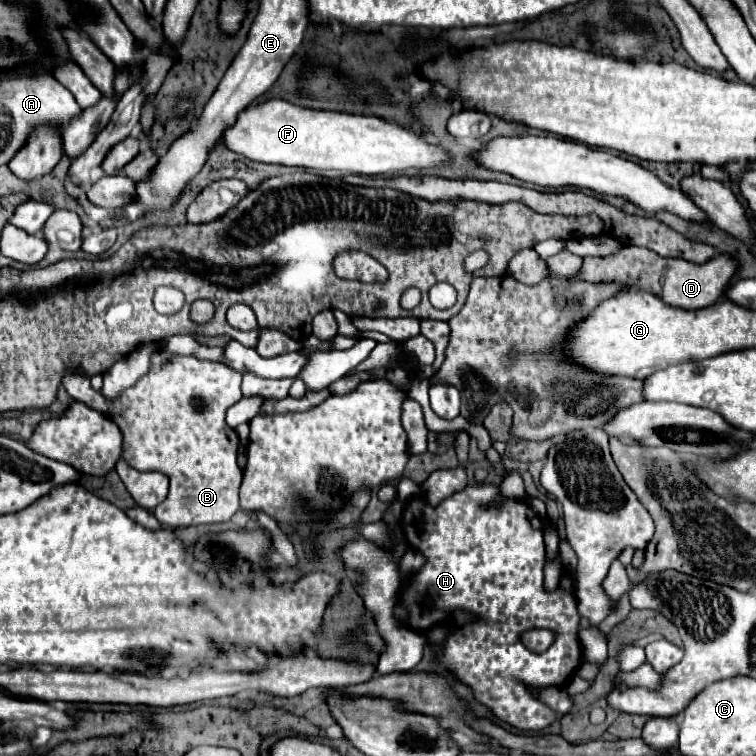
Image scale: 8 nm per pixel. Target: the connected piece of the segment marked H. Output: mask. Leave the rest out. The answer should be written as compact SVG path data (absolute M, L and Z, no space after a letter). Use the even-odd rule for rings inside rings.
M473 485L473 487L465 487L461 493L455 493L455 495L447 497L447 499L441 501L437 507L429 507L427 501L425 501L423 497L421 497L421 499L413 499L411 503L405 505L405 513L403 513L403 519L401 519L401 529L403 529L403 533L405 533L407 543L409 543L413 549L421 551L421 553L427 557L427 563L409 579L409 585L407 585L407 587L403 589L403 593L401 593L401 605L409 611L407 625L409 625L411 629L417 629L417 631L427 631L427 629L431 629L431 627L435 627L435 625L445 625L447 621L451 621L453 609L465 609L465 611L475 613L475 615L479 617L475 623L465 625L465 627L459 627L455 633L451 633L451 635L447 637L447 641L443 643L443 659L439 659L439 663L441 663L443 667L451 669L465 685L469 685L469 687L473 689L475 697L477 697L483 705L487 705L501 721L505 721L505 723L509 723L509 725L513 725L513 727L517 727L517 729L521 729L521 731L525 731L525 729L527 729L527 731L533 731L533 729L543 729L543 727L551 725L551 723L557 719L557 715L555 715L547 705L539 703L539 701L531 695L529 687L563 685L563 683L575 673L575 669L577 669L579 663L581 663L581 655L583 655L583 653L581 653L581 647L579 647L579 641L577 641L579 613L577 613L577 605L575 605L575 597L573 597L573 595L565 593L563 589L557 589L557 591L553 591L553 593L547 593L544 589L545 545L543 520L537 517L537 514L529 507L527 501L503 501L503 505L501 505L499 509L485 509L485 505L491 503L491 501L495 501L497 497L499 497L499 489L497 489L497 487L493 487L493 485ZM535 621L563 621L563 623L539 623L539 627L551 629L551 631L557 633L557 639L555 639L555 643L551 645L551 649L547 649L545 653L539 653L539 655L537 655L537 653L531 653L531 651L521 643L521 639L519 639L519 633L537 627Z

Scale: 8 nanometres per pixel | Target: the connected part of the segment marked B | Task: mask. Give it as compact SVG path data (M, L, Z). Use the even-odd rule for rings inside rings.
M161 349L155 351L151 357L151 371L113 403L105 401L101 393L93 391L89 379L81 373L67 373L63 385L75 401L81 401L91 409L107 413L119 425L123 433L123 459L131 467L139 471L163 471L169 477L168 495L153 510L154 516L161 524L169 527L188 527L201 523L223 523L229 521L229 517L237 511L239 485L243 477L243 471L237 463L240 441L235 429L229 427L225 421L227 409L243 397L241 375L237 371L231 371L223 363L199 361L195 357L173 355ZM193 401L199 401L201 407L195 407Z

